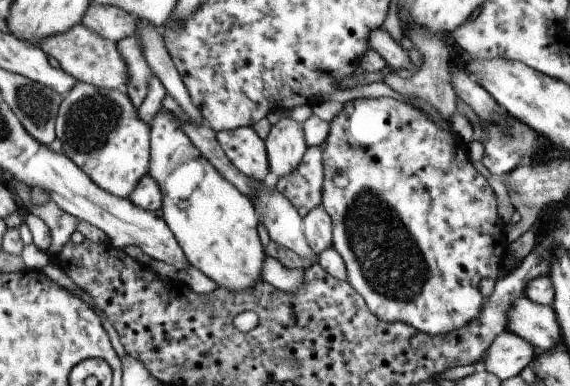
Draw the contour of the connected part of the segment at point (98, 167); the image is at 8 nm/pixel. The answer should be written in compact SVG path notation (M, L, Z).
M78 82L70 94L66 94L57 118L56 132L58 139L62 141L63 153L66 153L83 171L96 183L102 190L108 191L110 194L120 198L130 198L130 195L137 189L138 183L149 174L150 159L151 159L151 127L141 119L138 109L133 105L133 101L129 99L126 90L108 90L94 86L93 84L86 84L85 82Z

